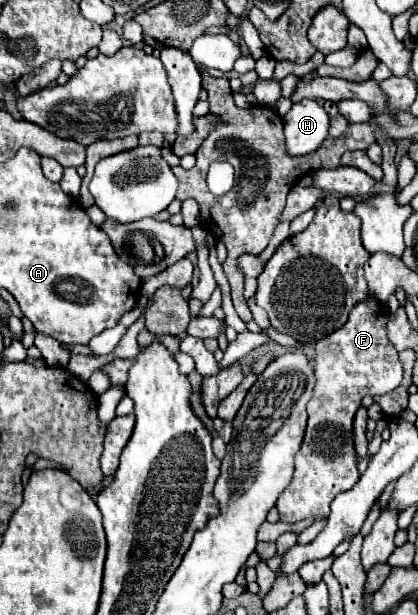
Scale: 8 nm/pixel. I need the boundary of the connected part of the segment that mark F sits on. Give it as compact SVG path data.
M366 298L354 310L350 312L350 318L342 330L336 330L334 334L322 338L316 342L316 358L314 358L314 376L316 386L312 390L312 398L308 402L308 426L304 432L302 446L296 454L296 468L292 482L282 490L276 508L282 522L300 522L306 518L312 520L326 520L330 514L330 502L340 492L350 490L358 480L358 460L356 460L356 448L354 448L354 414L360 408L360 402L364 396L378 396L392 392L400 380L402 380L402 364L398 360L398 352L390 346L386 338L386 326L388 322L388 310L384 304L380 304L374 298Z

